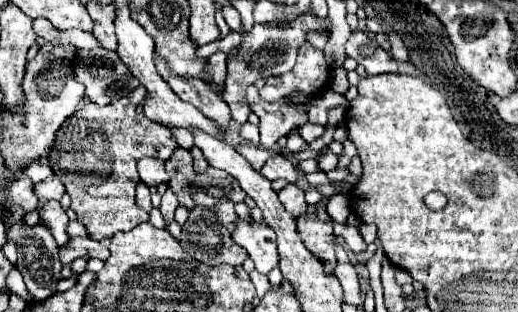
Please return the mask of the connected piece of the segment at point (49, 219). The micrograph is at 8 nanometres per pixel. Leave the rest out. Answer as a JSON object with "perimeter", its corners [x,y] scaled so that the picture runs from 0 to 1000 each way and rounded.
{"perimeter":[[[97,641],[93,654],[85,654],[77,667],[77,699],[89,712],[89,731],[97,731],[97,750],[108,763],[108,776],[120,788],[135,769],[135,756],[127,750],[127,718],[131,718],[131,692],[124,679],[124,667],[116,667],[116,647]]]}

